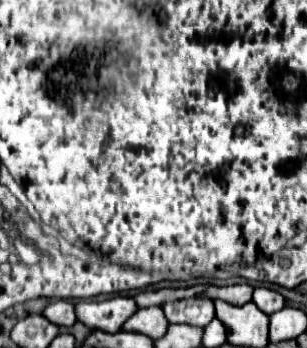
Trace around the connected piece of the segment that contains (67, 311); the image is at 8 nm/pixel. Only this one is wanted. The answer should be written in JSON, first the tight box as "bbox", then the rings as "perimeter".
{"bbox":[43,300,77,328],"perimeter":[[[57,300],[57,302],[47,304],[43,316],[45,316],[47,320],[51,320],[53,324],[65,326],[65,328],[69,328],[69,326],[73,326],[73,324],[77,322],[75,306],[73,306],[73,302],[69,302],[69,300]]]}

